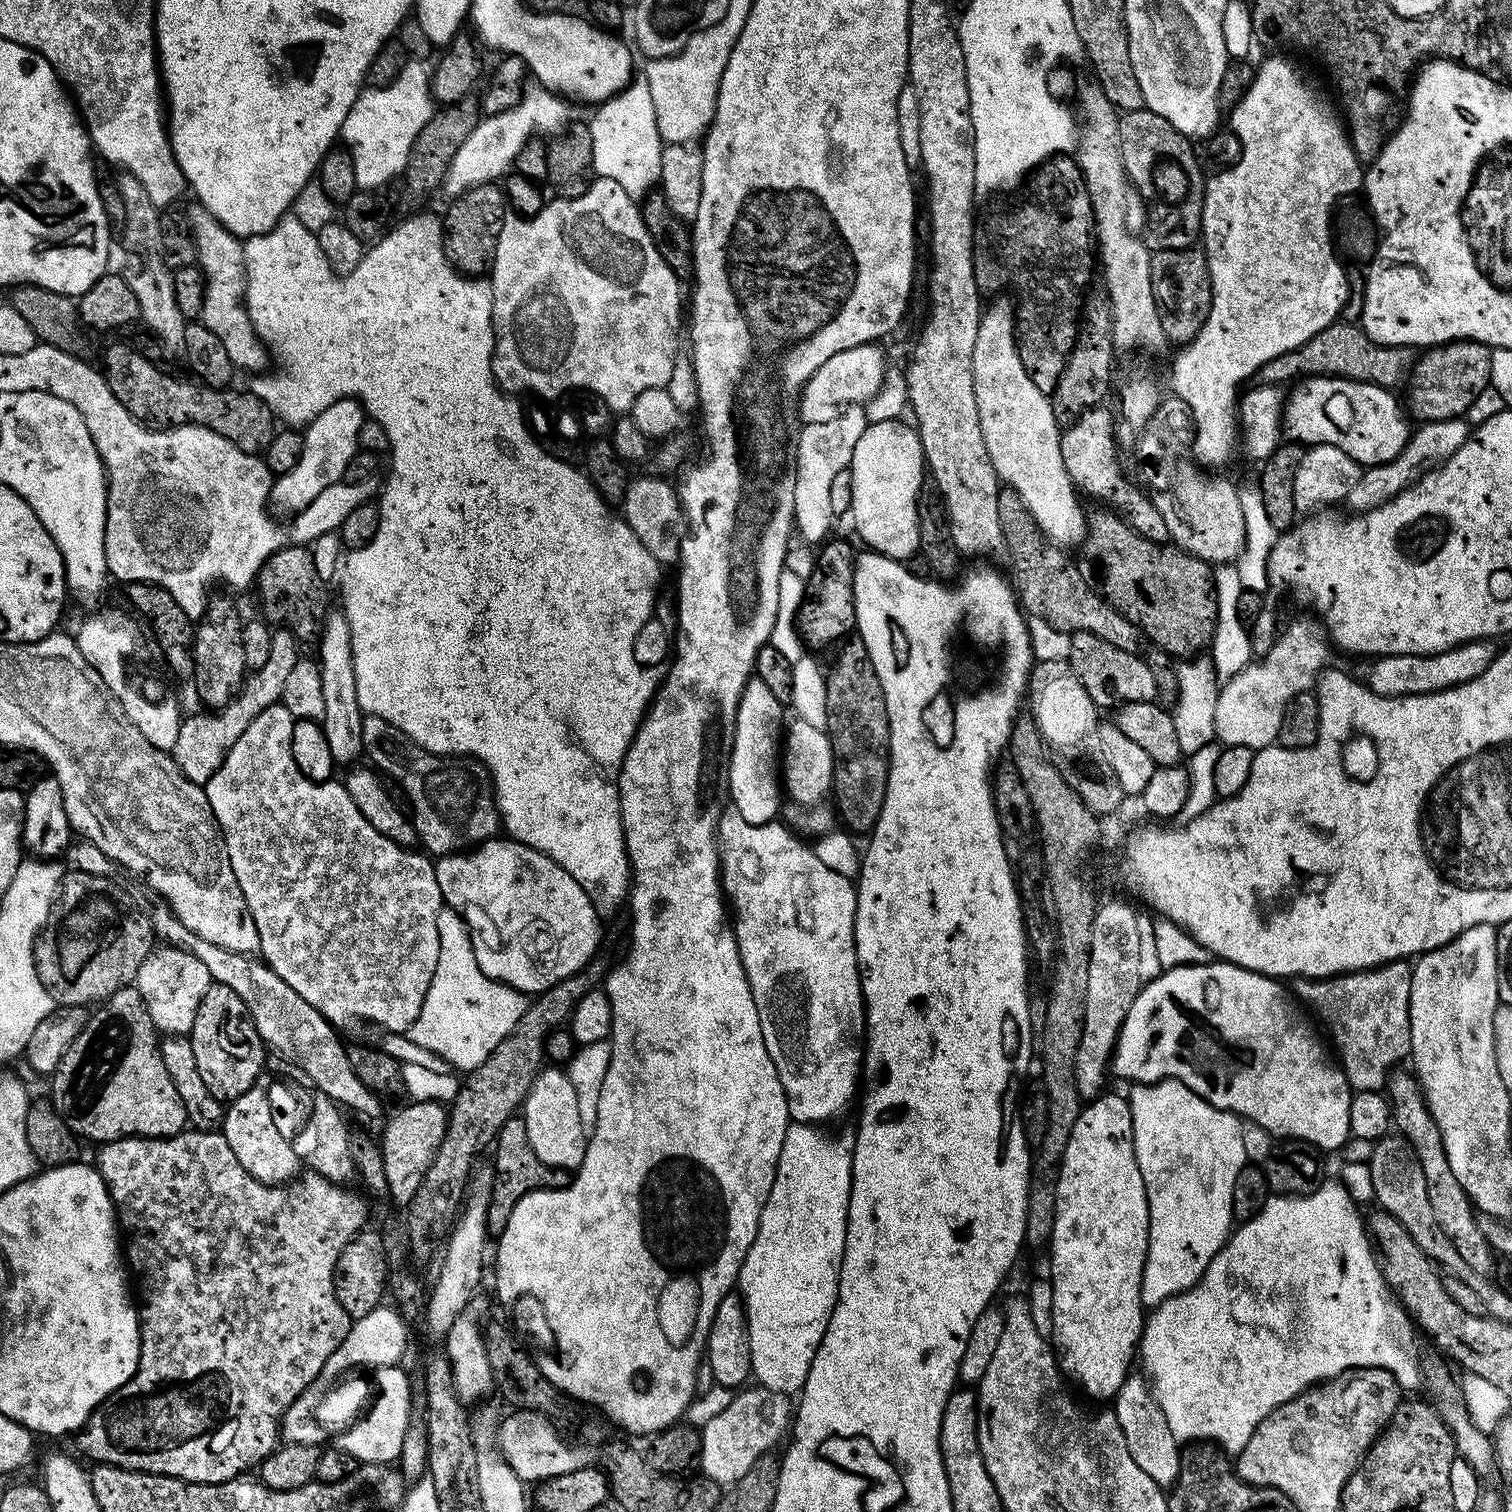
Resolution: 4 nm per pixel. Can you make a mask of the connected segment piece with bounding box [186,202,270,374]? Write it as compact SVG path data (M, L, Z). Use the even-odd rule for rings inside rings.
M192 202L189 206L186 219L196 238L196 264L204 273L204 305L199 323L204 324L206 330L220 339L233 369L245 368L251 374L263 373L269 367L267 364L270 364L270 353L256 337L244 302L246 273L241 237L226 230L226 226L222 226L222 222L218 222L218 218L214 218L214 214L210 214L210 210L206 210L198 202Z

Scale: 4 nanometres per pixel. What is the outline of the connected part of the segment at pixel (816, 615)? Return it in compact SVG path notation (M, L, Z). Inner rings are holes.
M832 540L819 545L816 565L804 581L804 597L798 613L798 631L803 643L810 649L820 648L834 640L840 642L856 627L854 606L854 566L857 553L844 540Z

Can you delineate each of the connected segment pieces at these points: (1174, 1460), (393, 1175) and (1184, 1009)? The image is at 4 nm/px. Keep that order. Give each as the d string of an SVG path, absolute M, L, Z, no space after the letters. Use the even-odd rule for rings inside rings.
M1140 1374L1126 1377L1114 1398L1114 1411L1118 1426L1122 1426L1122 1434L1126 1434L1126 1446L1130 1446L1134 1462L1138 1462L1138 1466L1142 1466L1142 1470L1146 1470L1146 1474L1150 1474L1156 1484L1175 1484L1180 1473L1182 1448L1174 1434L1170 1434L1170 1426L1166 1426L1166 1414L1162 1414L1162 1406L1158 1406L1152 1394L1151 1383Z
M420 1100L417 1104L408 1104L389 1118L384 1128L384 1137L379 1137L378 1143L384 1156L386 1181L389 1183L392 1200L396 1199L404 1206L411 1205L418 1186L422 1186L422 1178L426 1178L426 1172L438 1154L438 1146L442 1146L447 1125L448 1108L436 1100Z
M1209 962L1207 964L1191 964L1190 966L1163 969L1159 976L1147 981L1141 987L1122 1022L1120 1033L1116 1039L1116 1048L1112 1051L1111 1075L1113 1077L1121 1076L1124 1080L1132 1080L1133 1085L1156 1084L1159 1080L1181 1080L1187 1088L1194 1090L1194 1094L1198 1094L1214 1107L1220 1108L1223 1112L1233 1112L1235 1116L1243 1119L1258 1122L1258 1126L1262 1126L1267 1132L1271 1132L1273 1137L1305 1140L1319 1148L1321 1153L1324 1154L1334 1151L1335 1148L1337 1150L1343 1149L1350 1139L1350 1102L1354 1095L1354 1089L1349 1086L1343 1068L1330 1055L1326 1044L1326 1049L1324 1049L1324 1044L1320 1041L1321 1033L1319 1031L1316 1033L1308 1025L1307 1018L1300 1013L1301 1005L1291 995L1288 997L1280 984L1283 983L1279 979L1264 976L1261 972L1251 972L1227 962Z

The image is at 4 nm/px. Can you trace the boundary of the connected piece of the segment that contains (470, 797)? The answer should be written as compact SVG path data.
M371 714L365 715L362 722L362 746L364 747L363 755L369 756L373 760L371 763L385 777L393 776L400 783L401 790L408 795L408 800L412 803L413 808L411 808L410 819L416 828L419 843L421 845L424 843L422 848L425 853L439 858L448 856L451 852L471 850L476 845L484 843L485 840L493 839L501 831L502 817L496 808L492 778L488 775L487 768L479 760L434 756L422 746L415 744L409 736L402 734L402 730L398 730L398 726Z

